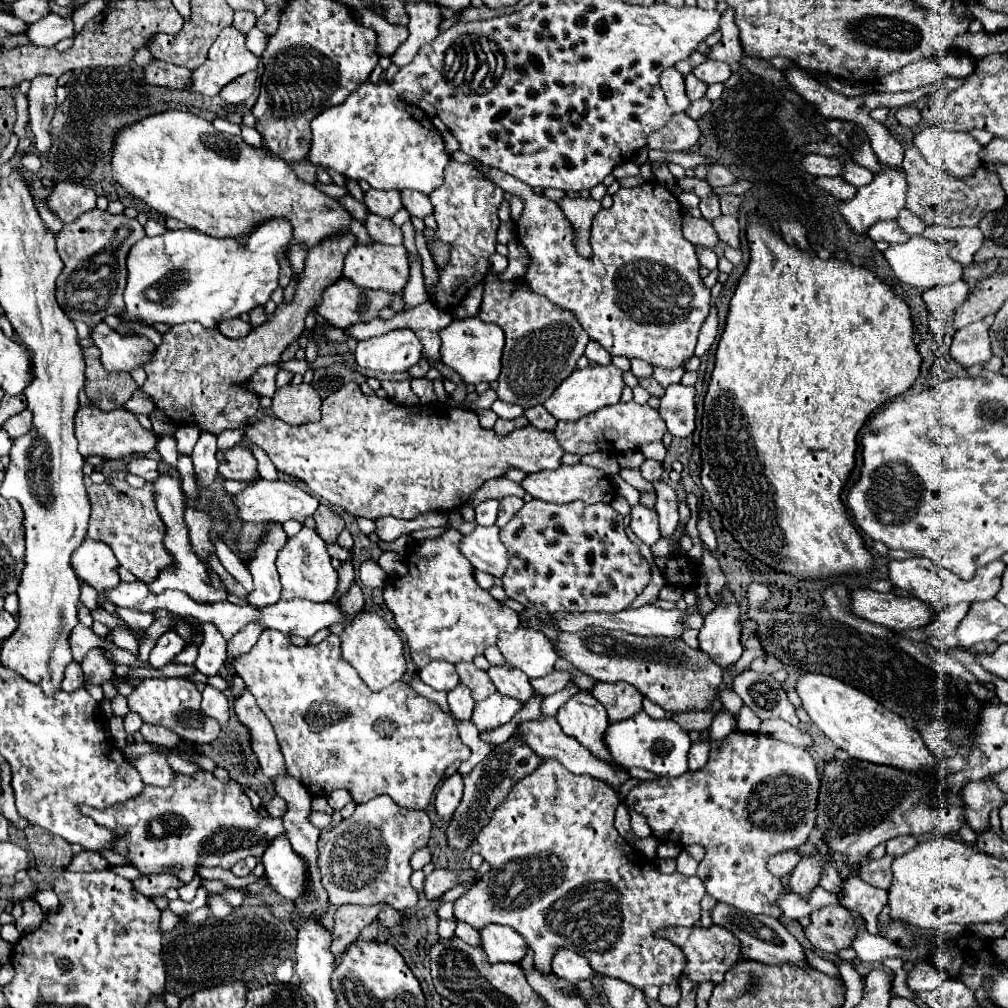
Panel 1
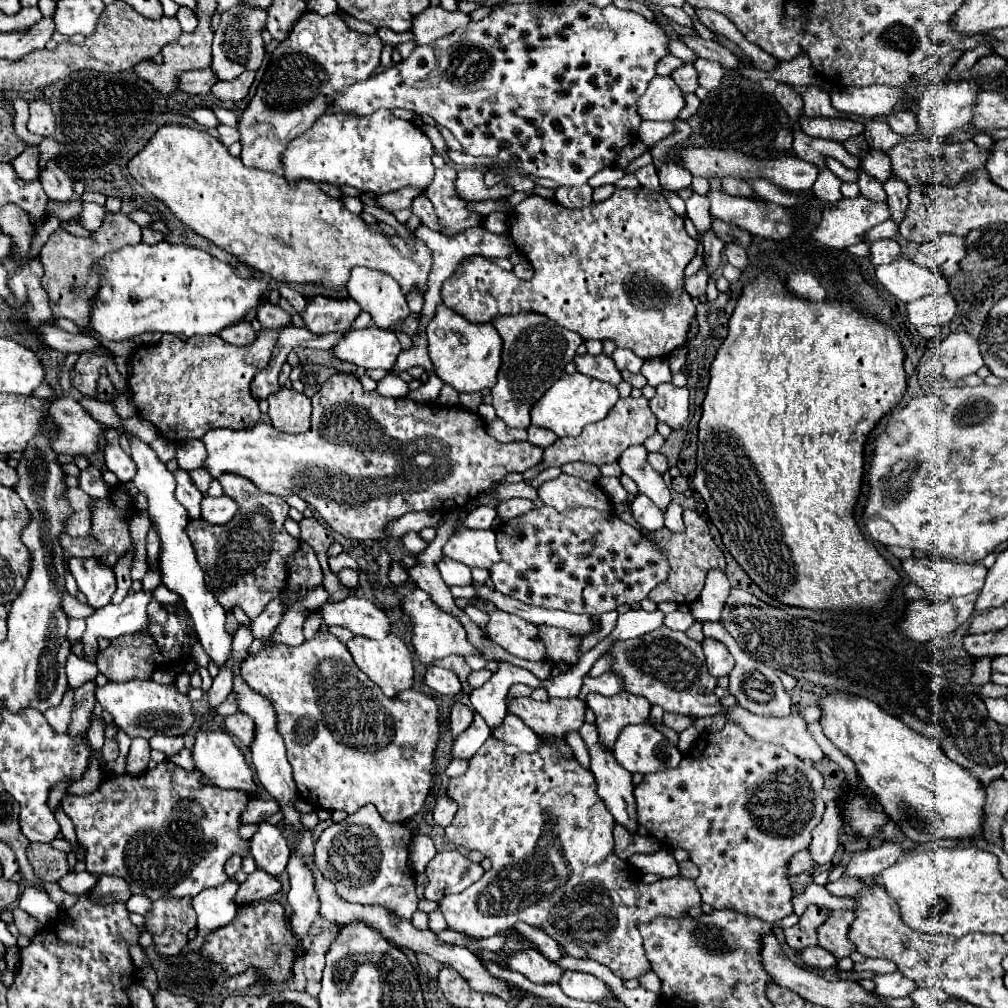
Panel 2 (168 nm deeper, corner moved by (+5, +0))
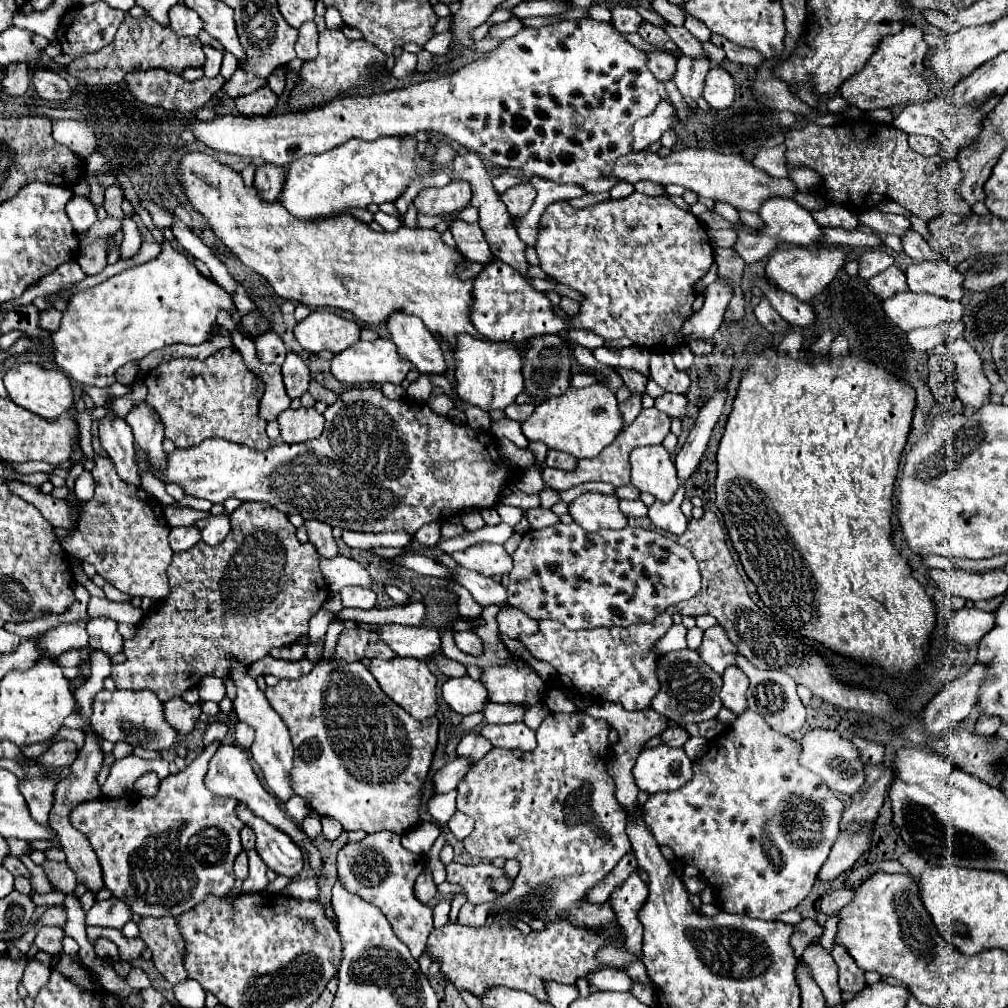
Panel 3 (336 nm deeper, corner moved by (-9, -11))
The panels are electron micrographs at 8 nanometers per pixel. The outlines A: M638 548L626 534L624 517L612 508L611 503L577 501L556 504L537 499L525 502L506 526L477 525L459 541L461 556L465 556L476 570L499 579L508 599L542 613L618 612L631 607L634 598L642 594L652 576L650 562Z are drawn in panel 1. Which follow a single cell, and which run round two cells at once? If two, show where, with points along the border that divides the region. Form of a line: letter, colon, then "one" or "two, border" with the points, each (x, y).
A: two, border (500, 528), (498, 535), (508, 558), (507, 567), (500, 579)

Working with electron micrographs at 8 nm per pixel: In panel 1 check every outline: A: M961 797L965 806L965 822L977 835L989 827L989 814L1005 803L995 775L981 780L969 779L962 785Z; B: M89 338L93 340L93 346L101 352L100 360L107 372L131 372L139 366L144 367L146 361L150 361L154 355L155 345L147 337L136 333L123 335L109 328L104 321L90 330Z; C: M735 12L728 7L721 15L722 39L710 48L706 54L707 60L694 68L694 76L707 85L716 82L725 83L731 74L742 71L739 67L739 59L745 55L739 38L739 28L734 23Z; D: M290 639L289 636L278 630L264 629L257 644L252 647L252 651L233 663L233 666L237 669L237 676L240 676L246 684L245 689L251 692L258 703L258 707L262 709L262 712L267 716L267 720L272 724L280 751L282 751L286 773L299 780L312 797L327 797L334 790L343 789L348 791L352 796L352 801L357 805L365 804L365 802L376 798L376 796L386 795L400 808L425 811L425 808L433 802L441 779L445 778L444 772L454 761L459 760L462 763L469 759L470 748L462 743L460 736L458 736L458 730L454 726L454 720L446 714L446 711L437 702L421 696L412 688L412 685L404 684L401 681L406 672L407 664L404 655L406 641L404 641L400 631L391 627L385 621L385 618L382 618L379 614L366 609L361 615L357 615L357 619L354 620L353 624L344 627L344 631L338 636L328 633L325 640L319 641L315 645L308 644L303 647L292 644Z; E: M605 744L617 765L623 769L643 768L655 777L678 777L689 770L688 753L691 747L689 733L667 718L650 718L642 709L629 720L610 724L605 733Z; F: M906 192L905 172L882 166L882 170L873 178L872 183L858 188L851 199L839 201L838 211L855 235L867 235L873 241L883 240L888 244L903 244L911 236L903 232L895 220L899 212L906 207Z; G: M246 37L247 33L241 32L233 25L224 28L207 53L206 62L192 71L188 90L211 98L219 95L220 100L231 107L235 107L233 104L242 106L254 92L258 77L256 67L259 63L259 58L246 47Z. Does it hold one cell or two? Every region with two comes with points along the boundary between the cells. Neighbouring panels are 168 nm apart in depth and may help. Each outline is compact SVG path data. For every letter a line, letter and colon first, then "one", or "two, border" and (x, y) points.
A: one
B: one
C: two, border (708, 59), (722, 60), (733, 71)
D: two, border (339, 635), (342, 656), (371, 689), (377, 691), (394, 681), (401, 681)
E: one
F: two, border (894, 221), (886, 219), (877, 222), (867, 234)
G: two, border (255, 71), (250, 70), (232, 79), (219, 94)

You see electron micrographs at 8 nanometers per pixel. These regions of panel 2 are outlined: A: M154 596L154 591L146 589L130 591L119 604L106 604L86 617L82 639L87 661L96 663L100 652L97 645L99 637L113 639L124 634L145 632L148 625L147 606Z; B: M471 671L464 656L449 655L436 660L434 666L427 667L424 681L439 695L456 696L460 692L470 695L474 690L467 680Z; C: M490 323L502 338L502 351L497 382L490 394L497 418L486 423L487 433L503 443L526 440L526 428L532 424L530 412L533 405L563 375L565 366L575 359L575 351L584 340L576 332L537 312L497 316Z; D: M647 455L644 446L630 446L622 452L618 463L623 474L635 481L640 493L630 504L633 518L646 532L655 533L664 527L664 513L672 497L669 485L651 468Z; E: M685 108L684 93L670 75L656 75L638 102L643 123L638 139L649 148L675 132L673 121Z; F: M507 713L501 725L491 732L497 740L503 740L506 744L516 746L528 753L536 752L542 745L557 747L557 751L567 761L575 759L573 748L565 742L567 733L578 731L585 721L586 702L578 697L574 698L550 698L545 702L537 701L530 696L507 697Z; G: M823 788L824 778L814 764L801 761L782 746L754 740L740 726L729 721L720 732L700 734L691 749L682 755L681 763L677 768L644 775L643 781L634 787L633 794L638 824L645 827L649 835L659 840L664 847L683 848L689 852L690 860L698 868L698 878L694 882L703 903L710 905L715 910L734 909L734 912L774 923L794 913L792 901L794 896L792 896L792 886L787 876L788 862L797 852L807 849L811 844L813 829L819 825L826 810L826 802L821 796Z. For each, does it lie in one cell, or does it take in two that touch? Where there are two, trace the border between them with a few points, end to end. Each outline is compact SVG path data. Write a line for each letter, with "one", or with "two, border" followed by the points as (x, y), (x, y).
A: one
B: two, border (435, 665), (450, 669), (460, 682), (461, 691)
C: two, border (497, 417), (509, 426), (525, 429)
D: two, border (640, 493), (644, 493), (664, 512)
E: two, border (644, 120), (658, 120), (672, 121)
F: two, border (507, 713), (511, 712), (517, 715), (541, 736), (564, 738)
G: one

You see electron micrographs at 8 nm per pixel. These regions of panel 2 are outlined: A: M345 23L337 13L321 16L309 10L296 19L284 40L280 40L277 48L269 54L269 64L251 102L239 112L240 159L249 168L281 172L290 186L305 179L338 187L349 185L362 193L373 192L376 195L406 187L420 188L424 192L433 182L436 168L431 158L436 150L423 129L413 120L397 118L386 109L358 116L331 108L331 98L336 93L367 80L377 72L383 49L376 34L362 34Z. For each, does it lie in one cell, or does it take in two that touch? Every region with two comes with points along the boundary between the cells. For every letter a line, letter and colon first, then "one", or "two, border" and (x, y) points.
A: two, border (331, 109), (325, 111), (303, 133), (295, 137), (288, 144), (281, 156), (281, 171)

